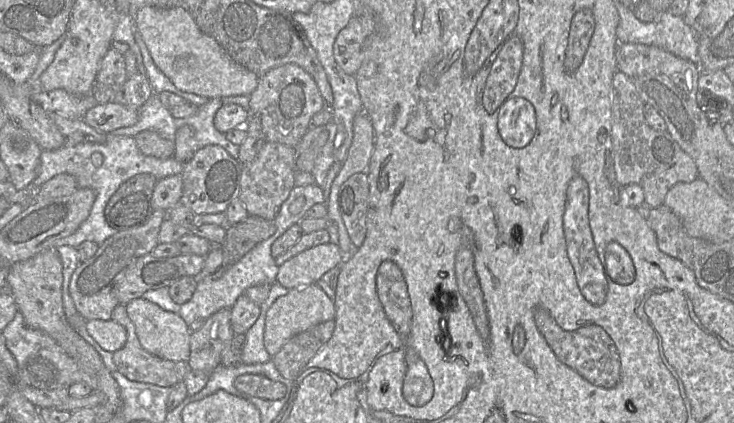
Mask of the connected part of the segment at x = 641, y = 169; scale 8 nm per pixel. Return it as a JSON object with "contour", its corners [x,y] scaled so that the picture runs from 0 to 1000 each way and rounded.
{"contour":[[[841,168],[837,175],[834,191],[834,348],[835,348],[835,390],[839,414],[839,423],[846,442],[851,442],[858,435],[868,435],[875,442],[879,461],[877,485],[880,496],[898,489],[903,485],[909,454],[922,433],[941,433],[952,421],[951,400],[946,378],[925,345],[925,340],[914,324],[910,310],[894,310],[886,300],[877,277],[877,241],[873,236],[869,215],[862,194],[854,177],[846,168]]]}

